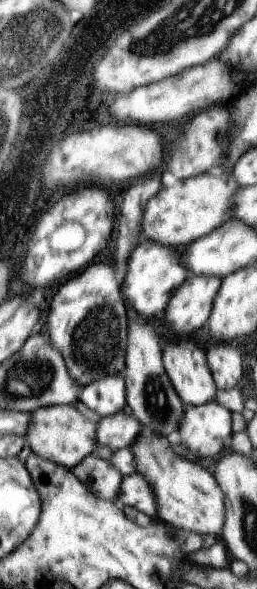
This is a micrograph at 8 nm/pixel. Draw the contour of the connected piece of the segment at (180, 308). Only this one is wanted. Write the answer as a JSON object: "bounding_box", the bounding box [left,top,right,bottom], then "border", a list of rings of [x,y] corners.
{"bounding_box":[165,275,220,335],"border":[[[187,275],[185,281],[172,293],[165,308],[165,321],[177,335],[187,335],[205,325],[213,305],[213,300],[220,286],[218,277],[206,275]]]}

